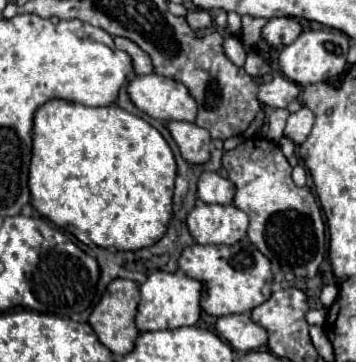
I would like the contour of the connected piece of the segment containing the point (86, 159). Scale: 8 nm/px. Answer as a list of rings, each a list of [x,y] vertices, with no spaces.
[[[49,100],[49,102],[41,104],[37,108],[35,116],[33,116],[31,138],[33,138],[33,148],[31,148],[31,168],[29,168],[27,184],[31,188],[31,204],[41,216],[49,218],[55,226],[71,232],[77,240],[81,240],[87,246],[117,248],[117,250],[139,250],[139,248],[147,248],[151,244],[155,244],[165,234],[167,224],[171,220],[171,198],[173,198],[177,166],[175,166],[175,158],[173,158],[169,144],[149,122],[145,122],[139,116],[125,112],[123,108],[119,108],[115,104],[103,106],[103,108],[89,108],[89,106],[67,102],[67,100]]]

